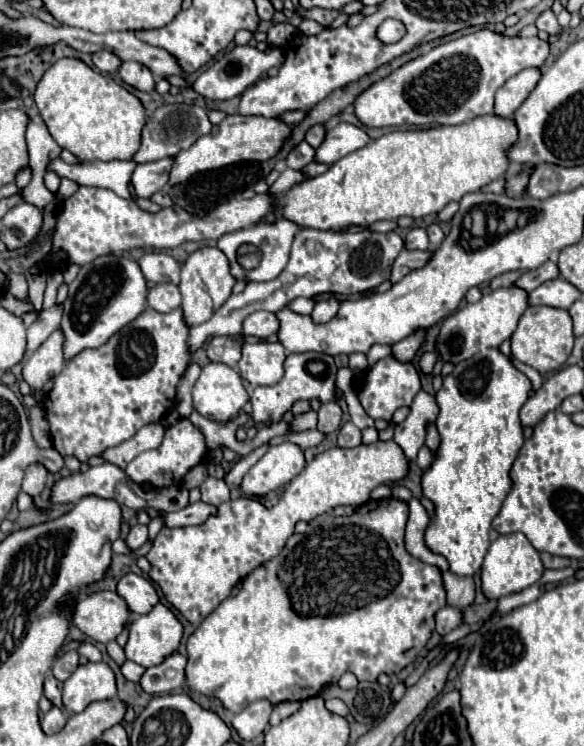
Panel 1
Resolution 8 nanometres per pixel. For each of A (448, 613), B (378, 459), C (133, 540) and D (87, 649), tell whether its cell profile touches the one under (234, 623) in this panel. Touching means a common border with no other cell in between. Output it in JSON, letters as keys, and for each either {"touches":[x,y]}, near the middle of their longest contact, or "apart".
{"A":{"touches":[434,617]},"B":{"touches":[266,561]},"C":"apart","D":"apart"}

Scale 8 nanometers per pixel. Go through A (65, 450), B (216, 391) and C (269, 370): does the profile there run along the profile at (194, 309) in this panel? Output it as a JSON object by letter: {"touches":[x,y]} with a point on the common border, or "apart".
{"A":{"touches":[184,317]},"B":"apart","C":"apart"}

